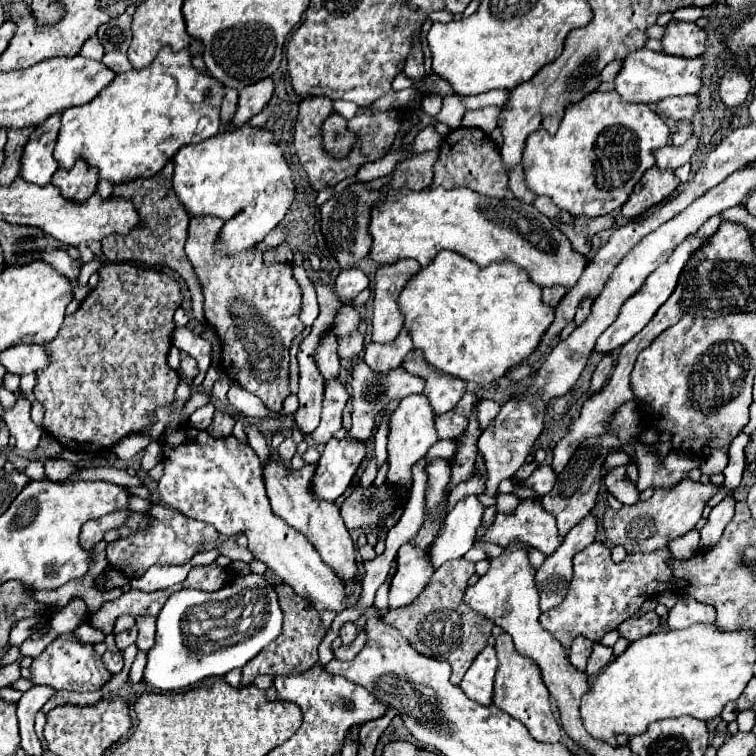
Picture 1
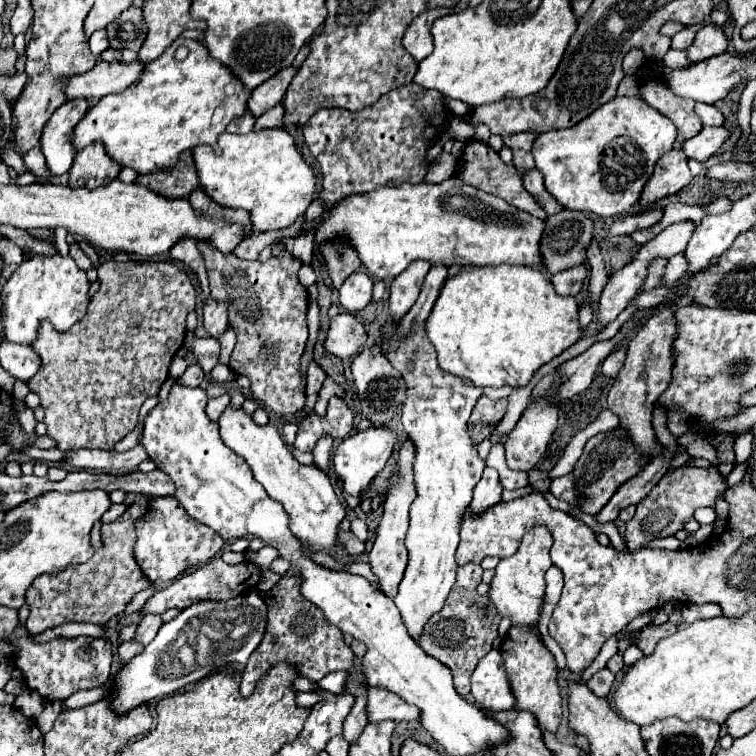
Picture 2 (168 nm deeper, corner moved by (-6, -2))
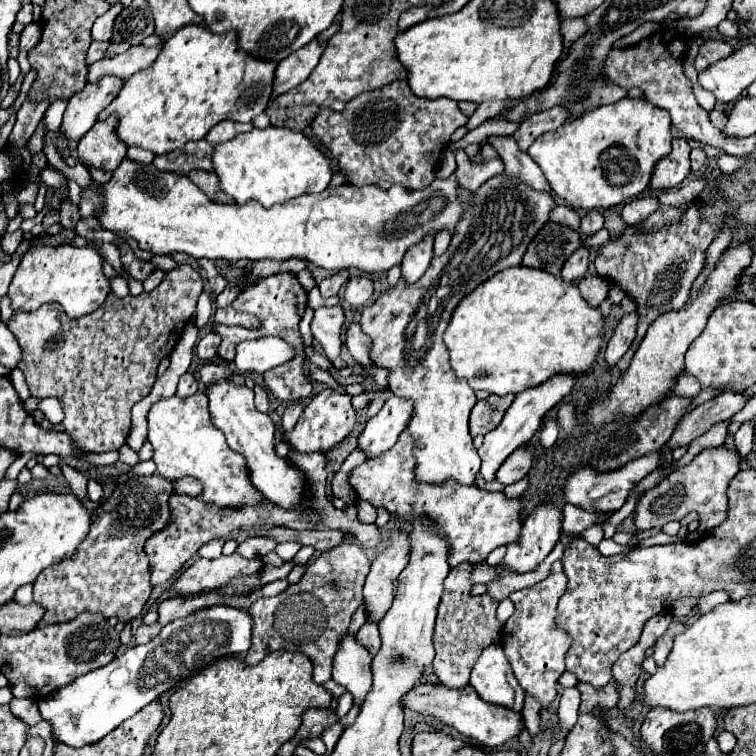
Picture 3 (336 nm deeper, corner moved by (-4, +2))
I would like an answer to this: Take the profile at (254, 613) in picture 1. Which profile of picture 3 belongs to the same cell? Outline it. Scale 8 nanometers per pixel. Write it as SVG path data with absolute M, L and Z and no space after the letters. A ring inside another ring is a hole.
M214 606L196 610L184 618L168 622L162 632L148 644L128 648L100 670L92 670L68 688L60 688L40 700L40 714L52 722L52 736L68 746L98 742L124 720L134 716L162 692L174 688L182 678L196 676L218 658L242 654L250 648L252 616L248 610L232 606ZM148 654L148 670L146 670Z

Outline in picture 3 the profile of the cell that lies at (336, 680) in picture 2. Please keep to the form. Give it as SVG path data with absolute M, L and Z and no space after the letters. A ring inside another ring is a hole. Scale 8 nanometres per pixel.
M345 692L338 698L336 714L339 718L345 716L353 705L353 697L349 692Z

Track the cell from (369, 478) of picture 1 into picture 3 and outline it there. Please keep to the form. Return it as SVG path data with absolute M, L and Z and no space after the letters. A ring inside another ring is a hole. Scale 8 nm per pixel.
M358 500L358 520L360 522L374 522L376 520L376 508L366 500Z

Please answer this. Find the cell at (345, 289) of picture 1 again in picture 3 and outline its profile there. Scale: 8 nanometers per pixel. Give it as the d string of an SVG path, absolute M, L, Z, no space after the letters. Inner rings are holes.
M352 276L344 288L344 300L354 308L364 306L372 296L372 290L372 280L368 276Z

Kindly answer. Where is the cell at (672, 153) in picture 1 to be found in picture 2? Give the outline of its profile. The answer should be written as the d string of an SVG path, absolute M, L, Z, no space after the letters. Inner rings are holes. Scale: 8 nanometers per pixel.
M704 126L694 138L686 140L682 150L686 152L688 158L694 158L698 162L706 162L710 156L714 156L722 144L728 140L730 132L720 126L720 128L710 128L710 126Z

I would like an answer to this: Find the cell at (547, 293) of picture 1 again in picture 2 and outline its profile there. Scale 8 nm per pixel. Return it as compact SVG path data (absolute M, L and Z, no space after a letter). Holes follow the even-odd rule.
M580 264L578 268L568 268L568 270L554 274L552 284L560 296L576 296L584 286L586 274L588 274L588 268Z

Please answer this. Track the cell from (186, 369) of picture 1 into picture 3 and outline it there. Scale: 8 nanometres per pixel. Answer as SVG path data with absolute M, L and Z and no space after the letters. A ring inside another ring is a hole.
M186 372L186 374L182 374L180 376L180 382L178 382L178 396L190 396L190 394L194 394L198 390L198 382L196 382L196 378L190 374L190 372Z

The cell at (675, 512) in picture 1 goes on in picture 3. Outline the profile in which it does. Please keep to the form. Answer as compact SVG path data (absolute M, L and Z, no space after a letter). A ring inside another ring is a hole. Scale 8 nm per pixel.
M710 448L702 450L688 466L672 472L668 478L664 478L656 488L644 492L638 498L636 510L634 510L634 528L650 530L656 526L664 526L672 520L682 520L690 512L698 512L700 520L704 520L704 534L720 526L728 516L728 500L726 500L726 488L728 482L738 474L740 470L740 456L736 450Z

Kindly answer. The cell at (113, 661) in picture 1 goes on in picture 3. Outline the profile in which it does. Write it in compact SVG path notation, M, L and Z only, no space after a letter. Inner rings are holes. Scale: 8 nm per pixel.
M152 624L152 626L140 626L138 630L136 630L136 634L134 634L134 640L136 640L136 644L146 644L146 642L150 642L158 632L160 632L160 624Z

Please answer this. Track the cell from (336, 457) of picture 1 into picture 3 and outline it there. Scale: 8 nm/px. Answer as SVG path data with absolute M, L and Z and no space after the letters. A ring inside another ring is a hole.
M392 396L386 400L384 408L366 422L364 430L358 436L356 450L362 450L366 458L376 458L390 450L398 436L404 432L408 424L408 416L412 416L412 402Z

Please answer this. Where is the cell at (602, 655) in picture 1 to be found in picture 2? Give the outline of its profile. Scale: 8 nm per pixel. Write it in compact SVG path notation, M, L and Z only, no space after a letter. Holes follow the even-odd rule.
M608 668L596 672L596 674L590 678L590 682L588 682L588 688L590 688L596 696L600 696L600 698L610 696L612 686L614 686L614 674L612 674Z

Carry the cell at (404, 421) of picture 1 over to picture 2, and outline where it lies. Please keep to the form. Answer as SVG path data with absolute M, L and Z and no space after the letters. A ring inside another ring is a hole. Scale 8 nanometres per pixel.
M404 442L400 456L398 456L398 472L392 476L392 486L384 504L384 514L380 520L380 526L376 530L376 542L368 554L370 558L370 566L374 576L378 578L378 590L390 598L396 596L398 592L398 584L404 576L404 568L408 562L408 552L404 546L404 538L406 538L406 530L408 530L408 510L410 504L416 498L416 488L414 488L414 476L412 476L412 462L414 462L414 446L412 442Z

